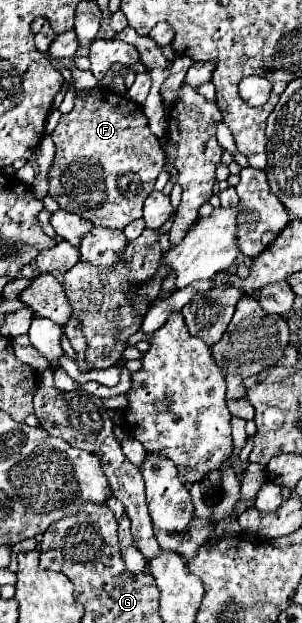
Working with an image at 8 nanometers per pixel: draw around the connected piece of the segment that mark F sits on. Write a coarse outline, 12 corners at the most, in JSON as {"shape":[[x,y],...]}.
{"shape":[[77,91],[49,195],[93,225],[145,229],[165,165],[141,105]]}

